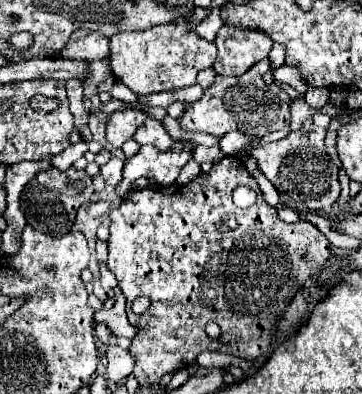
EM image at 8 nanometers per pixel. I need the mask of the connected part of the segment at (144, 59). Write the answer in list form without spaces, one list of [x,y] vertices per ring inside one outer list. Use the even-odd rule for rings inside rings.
[[[187,20],[153,26],[145,32],[121,32],[111,38],[113,74],[135,94],[153,94],[191,86],[195,84],[195,76],[199,70],[213,66],[215,54],[215,44],[199,38],[195,32],[189,32]]]

